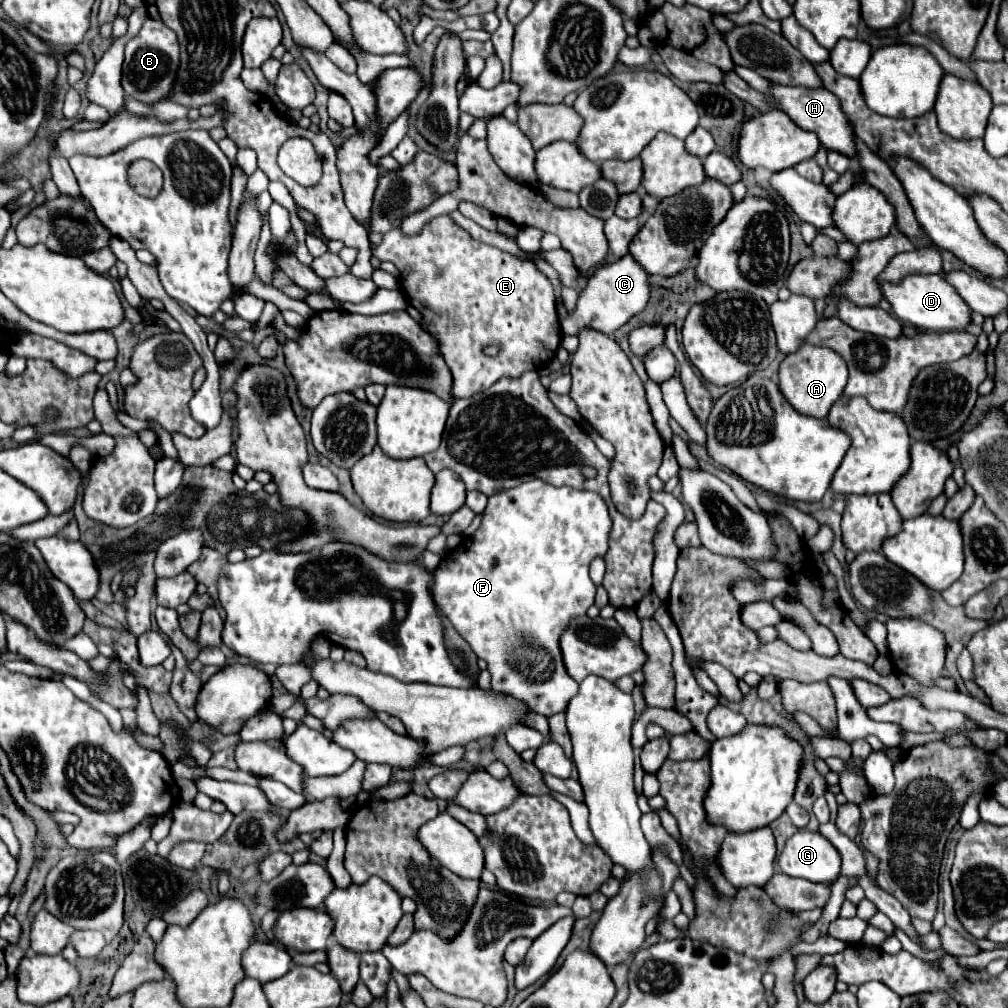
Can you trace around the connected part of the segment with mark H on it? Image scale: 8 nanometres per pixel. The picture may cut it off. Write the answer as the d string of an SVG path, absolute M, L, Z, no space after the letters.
M770 82L770 84L772 84L772 92L768 92L768 94L772 96L772 100L776 100L776 110L782 110L784 114L788 114L800 128L814 132L826 150L836 150L840 154L854 158L854 154L856 154L854 128L848 122L848 118L844 116L840 102L836 100L836 96L832 96L832 92L828 92L826 88L784 86L784 84L776 84L776 82Z

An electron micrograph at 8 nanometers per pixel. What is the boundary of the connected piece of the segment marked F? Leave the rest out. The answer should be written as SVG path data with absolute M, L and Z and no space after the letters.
M532 480L532 482L524 482L516 488L510 488L510 490L504 490L504 492L498 492L496 496L490 496L488 498L488 506L484 510L484 516L482 516L482 524L480 528L464 538L454 550L450 550L440 566L436 568L436 604L438 608L446 614L446 618L452 622L452 626L460 632L460 636L464 636L464 640L468 640L468 644L472 646L474 654L478 658L484 658L486 664L488 664L488 672L492 676L492 688L496 688L496 692L504 692L516 700L522 700L528 704L530 710L542 714L542 716L552 716L556 712L564 712L566 706L568 706L568 700L578 692L578 684L568 676L566 668L564 668L564 662L562 662L562 652L560 652L560 646L558 646L558 640L560 640L560 634L564 632L564 628L568 626L570 618L574 616L584 616L586 610L594 604L594 594L596 594L596 586L592 584L592 580L588 578L588 568L590 568L590 562L596 558L596 556L604 556L608 552L608 536L610 536L610 530L612 530L612 518L608 514L608 508L606 508L606 502L596 494L596 492L588 492L588 490L576 490L576 488L568 488L568 486L562 486L562 488L556 488L556 486L550 486L542 480Z

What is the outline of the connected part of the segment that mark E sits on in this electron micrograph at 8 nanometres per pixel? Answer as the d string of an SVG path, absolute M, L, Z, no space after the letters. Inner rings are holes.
M438 216L422 228L418 236L404 236L398 228L386 232L382 242L374 248L372 256L380 262L392 262L400 270L400 288L408 302L420 312L424 330L434 336L444 362L452 372L452 396L470 398L502 378L520 378L528 370L538 370L542 364L556 356L562 340L562 330L556 314L554 288L548 278L536 270L530 260L522 260L496 246L470 238L470 234L458 228L448 216ZM500 344L502 352L496 358L488 358L488 370L484 370L482 346Z

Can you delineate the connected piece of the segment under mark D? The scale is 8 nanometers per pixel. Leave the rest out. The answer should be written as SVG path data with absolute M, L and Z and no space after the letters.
M912 274L902 278L898 284L882 282L880 292L884 300L892 306L892 312L908 324L928 332L946 332L946 330L964 330L970 324L972 310L956 294L956 290L940 274Z

